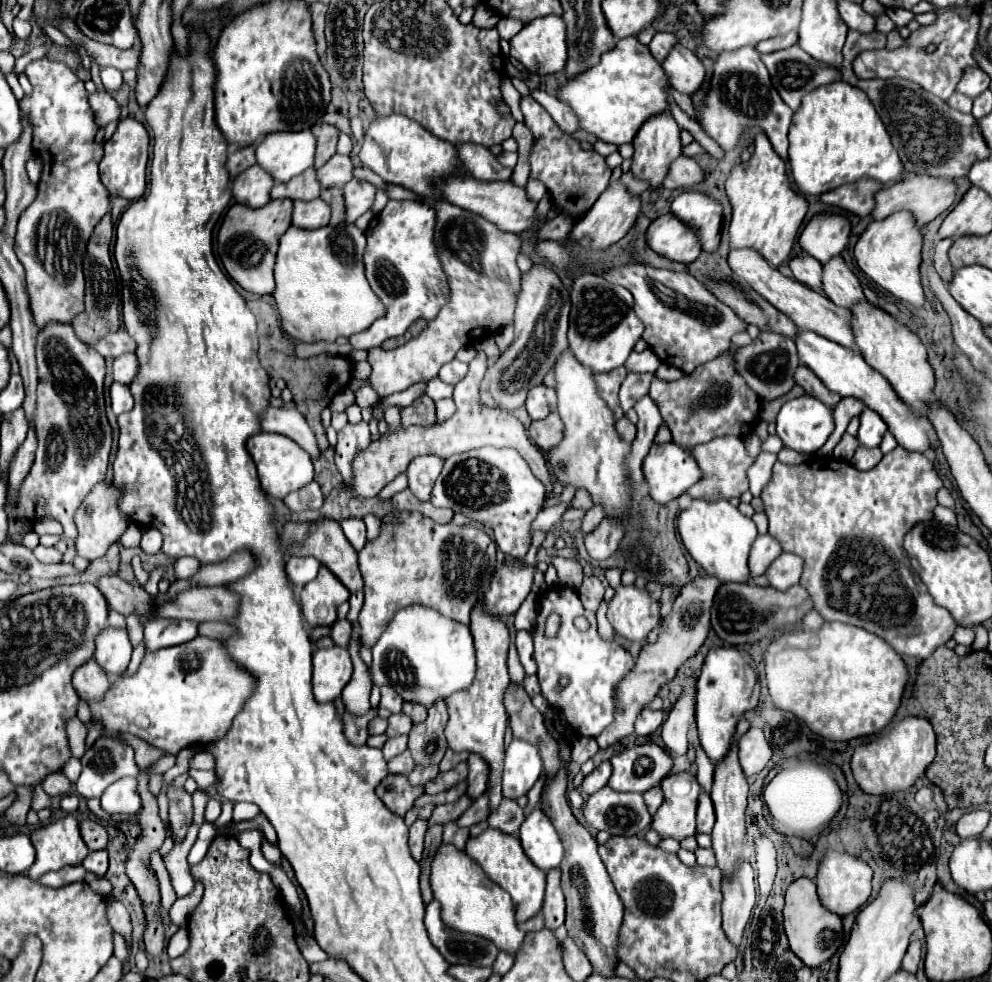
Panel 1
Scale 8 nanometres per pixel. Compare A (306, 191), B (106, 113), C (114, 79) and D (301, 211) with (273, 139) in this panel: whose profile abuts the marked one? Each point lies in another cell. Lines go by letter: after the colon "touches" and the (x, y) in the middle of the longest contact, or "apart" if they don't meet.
A: touches (293, 176)
B: apart
C: apart
D: apart

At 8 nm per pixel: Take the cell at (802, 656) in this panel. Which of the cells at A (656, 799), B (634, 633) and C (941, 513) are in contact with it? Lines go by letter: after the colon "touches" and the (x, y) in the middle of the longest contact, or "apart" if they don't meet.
A: apart
B: apart
C: apart

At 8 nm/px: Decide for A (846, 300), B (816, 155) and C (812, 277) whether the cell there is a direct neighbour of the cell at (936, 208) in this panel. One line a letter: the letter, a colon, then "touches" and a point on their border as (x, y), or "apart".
A: apart
B: touches (893, 182)
C: apart

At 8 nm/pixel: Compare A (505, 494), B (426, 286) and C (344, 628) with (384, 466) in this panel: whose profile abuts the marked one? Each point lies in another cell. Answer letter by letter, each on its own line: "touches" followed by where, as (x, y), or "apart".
A: touches (512, 448)
B: apart
C: apart

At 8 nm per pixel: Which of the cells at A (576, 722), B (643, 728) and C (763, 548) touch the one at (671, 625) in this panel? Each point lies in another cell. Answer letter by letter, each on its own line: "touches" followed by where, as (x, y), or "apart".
A: touches (613, 696)
B: touches (634, 721)
C: apart

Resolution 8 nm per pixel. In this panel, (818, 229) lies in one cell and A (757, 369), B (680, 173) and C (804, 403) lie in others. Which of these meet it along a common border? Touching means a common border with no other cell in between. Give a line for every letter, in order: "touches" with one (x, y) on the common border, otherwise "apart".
A: apart
B: apart
C: apart

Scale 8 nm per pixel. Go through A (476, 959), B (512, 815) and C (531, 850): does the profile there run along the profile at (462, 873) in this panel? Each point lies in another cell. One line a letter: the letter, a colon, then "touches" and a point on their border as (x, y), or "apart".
A: touches (458, 930)
B: apart
C: apart

